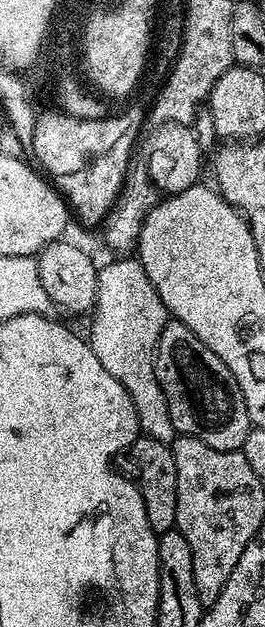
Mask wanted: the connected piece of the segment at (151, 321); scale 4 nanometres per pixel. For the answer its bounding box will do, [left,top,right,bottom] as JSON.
[89,257,177,444]

